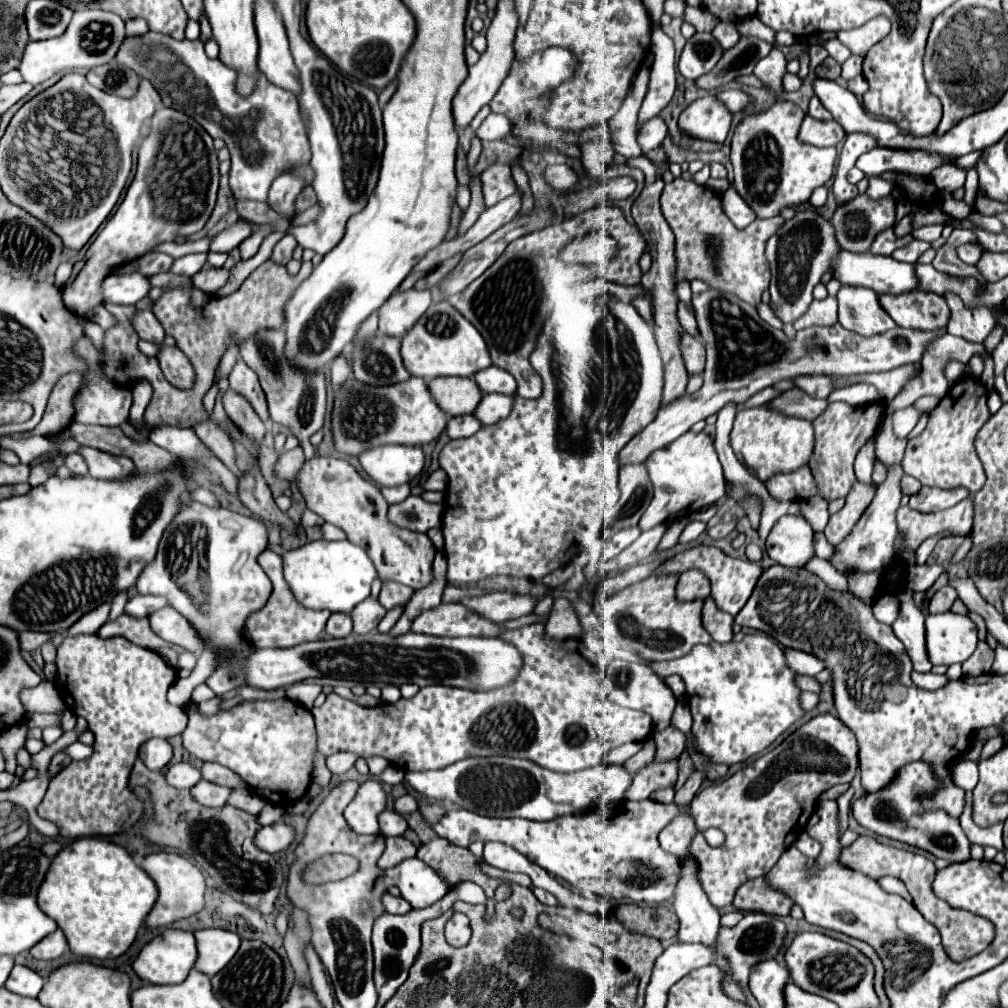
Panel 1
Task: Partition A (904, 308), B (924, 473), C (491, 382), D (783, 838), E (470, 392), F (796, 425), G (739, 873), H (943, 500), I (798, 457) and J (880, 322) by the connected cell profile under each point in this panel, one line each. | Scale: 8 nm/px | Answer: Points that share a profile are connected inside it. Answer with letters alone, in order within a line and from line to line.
A
B
C
D G
E
F I
H
J

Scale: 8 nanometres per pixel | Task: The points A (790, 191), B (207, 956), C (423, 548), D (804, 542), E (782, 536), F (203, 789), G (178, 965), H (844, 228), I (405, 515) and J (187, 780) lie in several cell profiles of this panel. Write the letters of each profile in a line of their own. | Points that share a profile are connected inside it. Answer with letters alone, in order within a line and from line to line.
A
B
C
D E
F
G
H
I
J

